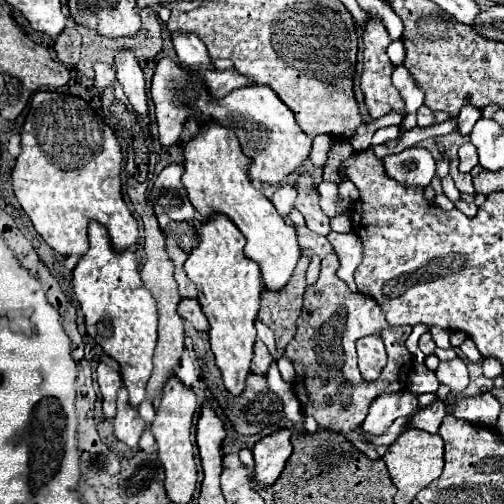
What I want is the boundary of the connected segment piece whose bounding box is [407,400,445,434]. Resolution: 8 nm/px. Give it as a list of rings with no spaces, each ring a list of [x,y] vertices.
[[[435,400],[431,402],[427,408],[421,408],[417,410],[411,420],[409,420],[409,428],[419,428],[419,430],[425,430],[429,434],[435,434],[439,430],[439,424],[443,420],[445,412],[443,412],[443,402],[441,400]]]

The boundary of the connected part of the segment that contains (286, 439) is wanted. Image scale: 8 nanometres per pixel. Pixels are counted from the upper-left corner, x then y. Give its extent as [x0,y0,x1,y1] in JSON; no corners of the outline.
[253,430,291,488]

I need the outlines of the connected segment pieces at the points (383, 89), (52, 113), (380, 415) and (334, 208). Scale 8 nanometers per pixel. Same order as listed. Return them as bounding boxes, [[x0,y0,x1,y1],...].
[[361,16,405,118],[13,92,137,256],[363,390,417,434],[319,182,349,218]]

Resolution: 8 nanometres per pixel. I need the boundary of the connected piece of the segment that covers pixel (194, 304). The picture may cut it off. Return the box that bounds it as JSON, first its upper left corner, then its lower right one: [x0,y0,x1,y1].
[179,298,209,330]

